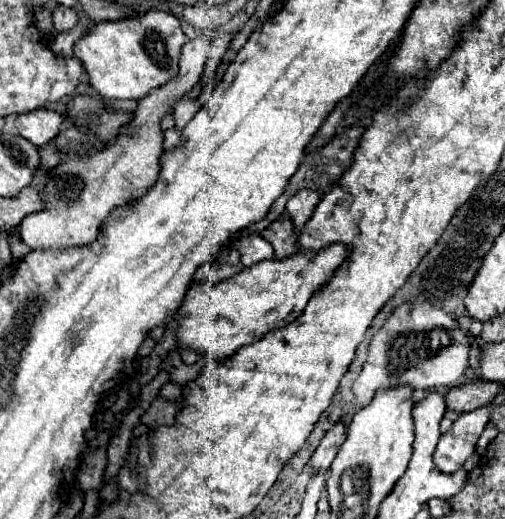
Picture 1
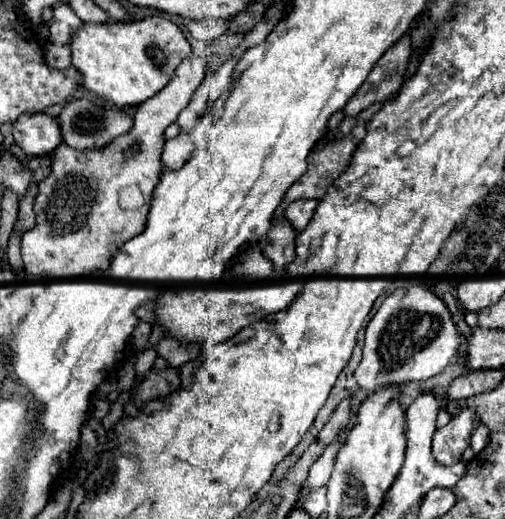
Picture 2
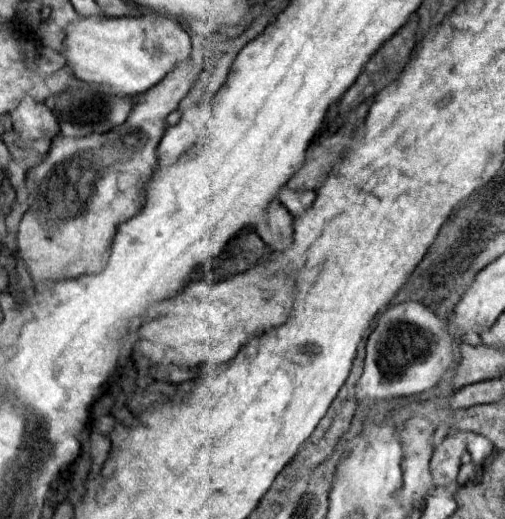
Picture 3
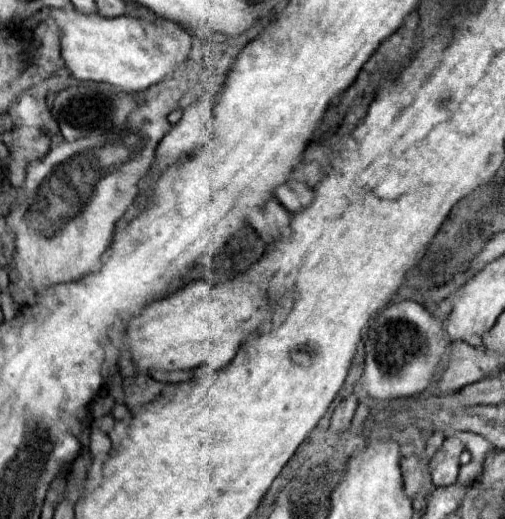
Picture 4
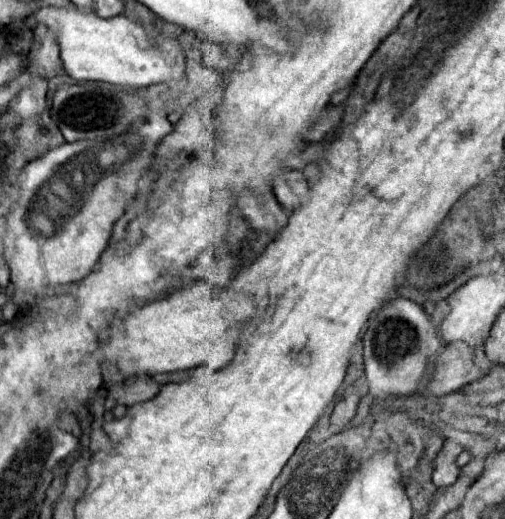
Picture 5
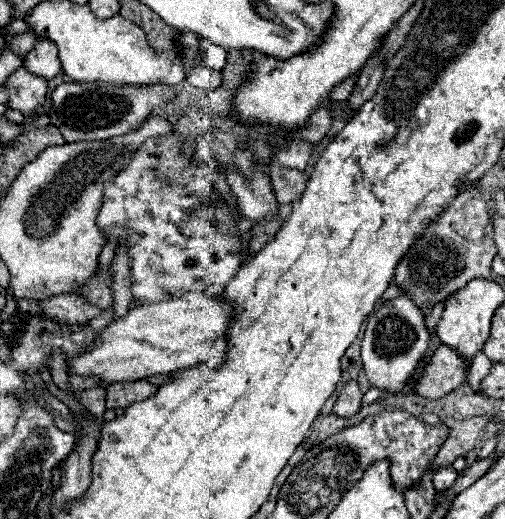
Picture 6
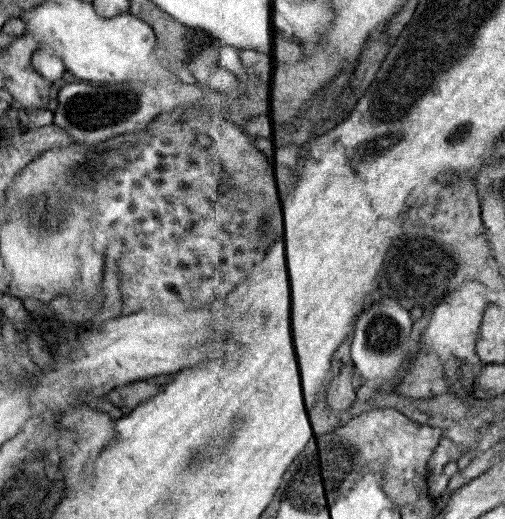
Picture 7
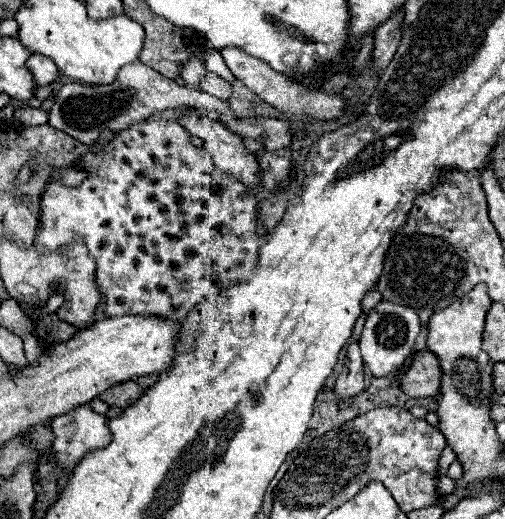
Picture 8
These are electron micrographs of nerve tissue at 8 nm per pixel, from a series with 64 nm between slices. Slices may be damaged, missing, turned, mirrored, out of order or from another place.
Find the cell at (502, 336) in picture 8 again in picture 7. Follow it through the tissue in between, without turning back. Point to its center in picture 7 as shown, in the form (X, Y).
(491, 348)

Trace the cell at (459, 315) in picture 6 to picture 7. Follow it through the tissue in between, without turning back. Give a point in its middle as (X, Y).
(454, 325)

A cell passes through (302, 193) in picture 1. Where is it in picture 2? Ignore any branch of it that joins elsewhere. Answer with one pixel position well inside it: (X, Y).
(300, 212)

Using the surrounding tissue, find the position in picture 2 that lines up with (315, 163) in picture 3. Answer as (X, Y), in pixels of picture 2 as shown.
(316, 170)

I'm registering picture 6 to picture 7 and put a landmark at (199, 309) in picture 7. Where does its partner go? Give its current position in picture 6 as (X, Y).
(189, 310)

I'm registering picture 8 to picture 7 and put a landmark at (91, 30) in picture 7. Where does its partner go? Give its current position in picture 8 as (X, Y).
(84, 31)

